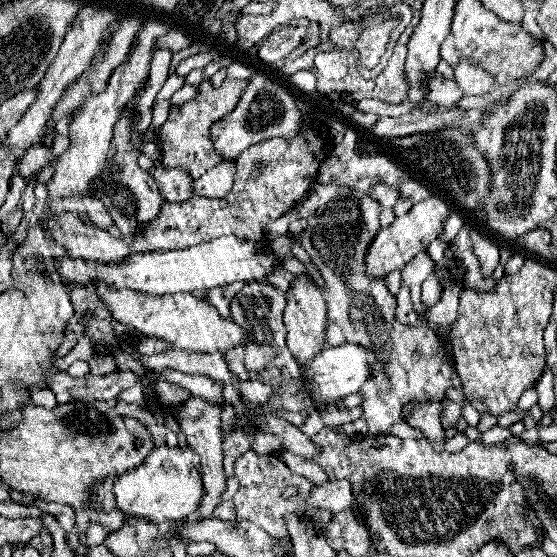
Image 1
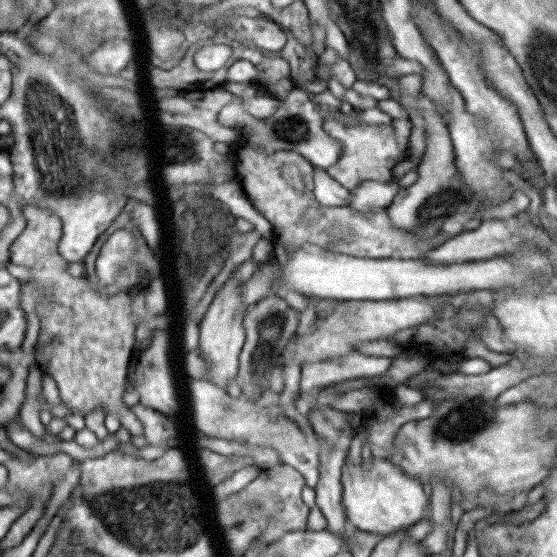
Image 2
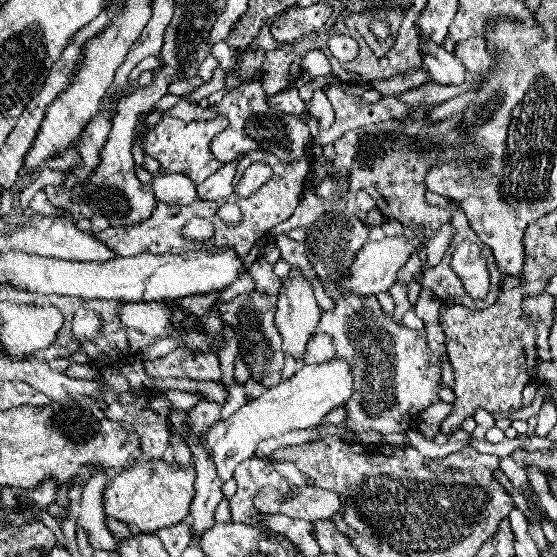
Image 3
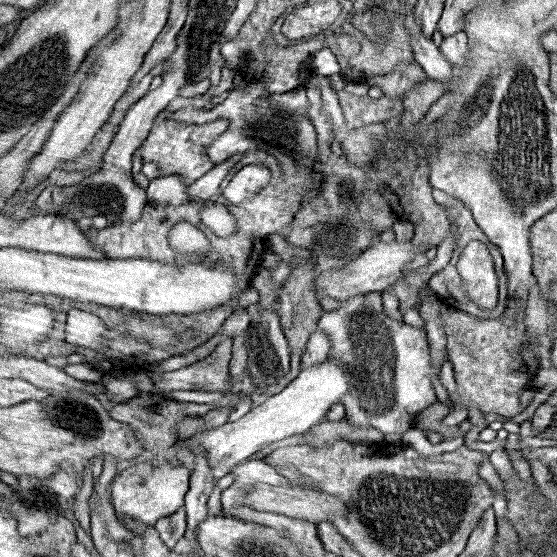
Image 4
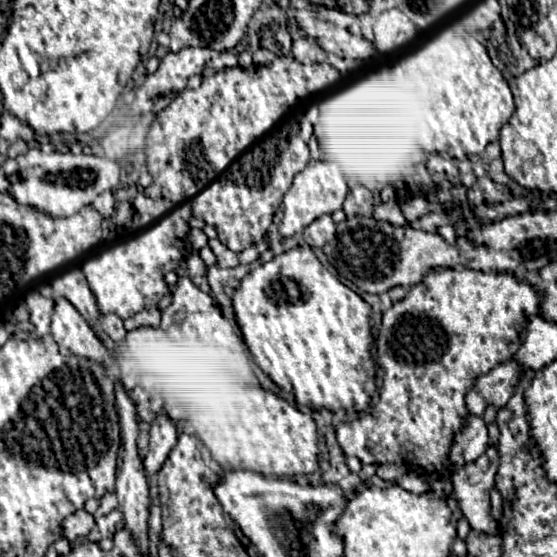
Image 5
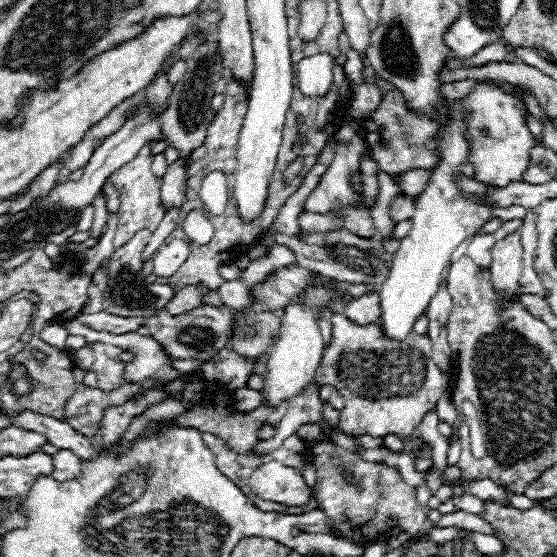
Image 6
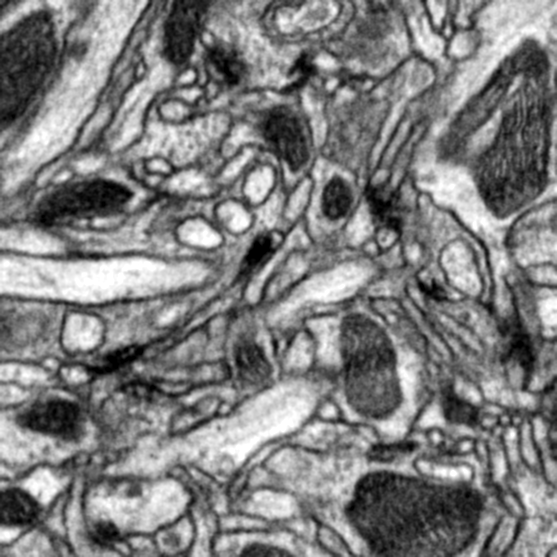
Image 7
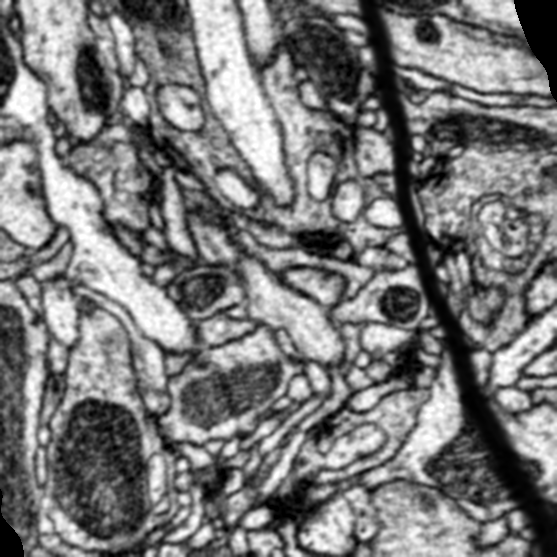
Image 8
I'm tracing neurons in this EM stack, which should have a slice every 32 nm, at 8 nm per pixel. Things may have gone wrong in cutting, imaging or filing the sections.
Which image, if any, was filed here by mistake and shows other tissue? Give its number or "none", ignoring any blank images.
5

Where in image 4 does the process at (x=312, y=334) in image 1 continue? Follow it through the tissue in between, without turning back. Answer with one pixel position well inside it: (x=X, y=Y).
(x=297, y=305)

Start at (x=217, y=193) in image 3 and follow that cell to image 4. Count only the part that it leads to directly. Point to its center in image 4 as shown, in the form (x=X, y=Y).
(x=208, y=186)

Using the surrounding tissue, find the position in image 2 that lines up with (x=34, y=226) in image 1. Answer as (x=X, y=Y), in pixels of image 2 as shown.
(x=529, y=232)

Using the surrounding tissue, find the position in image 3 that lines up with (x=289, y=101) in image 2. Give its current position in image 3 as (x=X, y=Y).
(x=263, y=96)

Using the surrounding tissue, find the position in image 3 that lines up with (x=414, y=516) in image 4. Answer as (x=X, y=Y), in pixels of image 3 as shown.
(x=417, y=516)

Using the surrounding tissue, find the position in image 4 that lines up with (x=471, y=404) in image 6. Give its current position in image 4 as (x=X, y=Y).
(x=416, y=466)

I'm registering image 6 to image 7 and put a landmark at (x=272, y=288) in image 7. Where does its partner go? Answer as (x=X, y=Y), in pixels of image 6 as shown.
(x=284, y=274)

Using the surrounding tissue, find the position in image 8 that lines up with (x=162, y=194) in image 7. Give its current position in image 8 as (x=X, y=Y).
(x=352, y=128)

